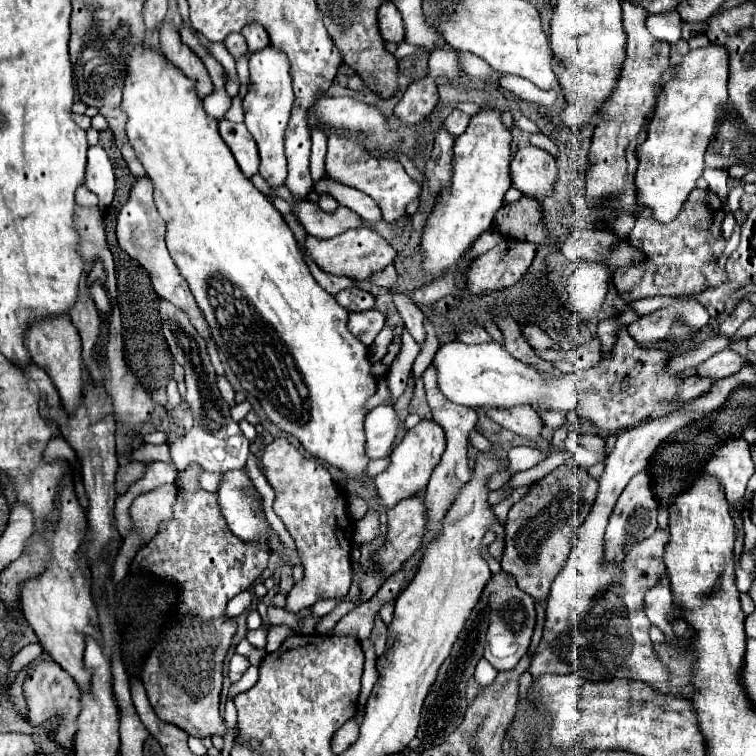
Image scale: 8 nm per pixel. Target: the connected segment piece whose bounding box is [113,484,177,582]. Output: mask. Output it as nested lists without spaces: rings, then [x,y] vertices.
[[[165,484],[155,488],[153,492],[147,492],[145,496],[139,496],[131,506],[131,518],[133,518],[133,530],[123,540],[123,546],[113,562],[113,580],[121,582],[127,574],[129,562],[139,550],[141,544],[151,540],[159,528],[161,522],[171,520],[173,512],[171,506],[177,496],[175,484]]]

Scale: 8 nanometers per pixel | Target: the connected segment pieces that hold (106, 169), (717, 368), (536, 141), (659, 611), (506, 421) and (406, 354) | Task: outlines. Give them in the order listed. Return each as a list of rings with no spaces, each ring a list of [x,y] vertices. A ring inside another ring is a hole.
[[[91,146],[89,148],[89,158],[87,158],[87,172],[85,172],[85,186],[99,196],[99,208],[105,210],[115,192],[115,176],[113,176],[113,166],[107,158],[107,152],[101,146]]]
[[[723,350],[715,356],[711,356],[709,360],[705,360],[703,364],[697,366],[697,376],[703,376],[703,378],[727,378],[727,376],[733,376],[739,372],[739,366],[741,366],[741,356],[733,350]]]
[[[531,134],[531,136],[529,136],[529,142],[531,142],[533,146],[539,146],[539,148],[547,150],[551,156],[559,158],[559,148],[557,148],[557,144],[555,144],[551,138],[547,138],[547,136],[543,136],[543,134]]]
[[[661,576],[661,580],[653,588],[649,588],[649,592],[645,594],[645,612],[647,612],[647,618],[651,620],[651,624],[659,626],[667,636],[671,632],[671,626],[665,618],[667,618],[667,612],[671,610],[671,606],[673,606],[673,596],[671,596],[671,588],[669,588],[669,578]]]
[[[489,408],[489,412],[485,412],[493,422],[497,422],[499,426],[521,434],[521,436],[529,436],[531,440],[535,440],[541,430],[543,430],[543,422],[539,418],[539,414],[533,408]]]
[[[405,328],[402,336],[401,350],[387,374],[388,387],[395,401],[404,392],[412,365],[420,351],[421,347]]]

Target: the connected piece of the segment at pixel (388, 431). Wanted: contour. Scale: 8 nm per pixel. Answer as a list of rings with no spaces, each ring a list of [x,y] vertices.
[[[377,406],[365,418],[365,452],[371,460],[385,458],[393,444],[399,420],[393,406]]]

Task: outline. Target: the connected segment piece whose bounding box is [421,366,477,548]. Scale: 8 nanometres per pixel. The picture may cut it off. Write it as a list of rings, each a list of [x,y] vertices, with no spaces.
[[[429,366],[423,372],[423,384],[425,384],[425,392],[427,392],[427,402],[431,406],[433,412],[433,420],[443,428],[445,432],[445,440],[447,440],[447,448],[443,452],[441,462],[437,464],[437,468],[433,470],[433,476],[427,484],[425,490],[425,514],[427,514],[427,530],[423,536],[423,544],[421,548],[425,548],[425,544],[429,544],[429,536],[433,536],[433,532],[437,532],[437,528],[441,528],[441,516],[445,516],[445,512],[449,512],[449,504],[453,504],[453,500],[457,500],[457,492],[461,492],[461,484],[465,484],[465,480],[469,480],[469,464],[467,464],[467,444],[469,444],[469,432],[473,430],[473,426],[477,424],[477,414],[475,410],[467,408],[467,406],[457,406],[453,402],[449,402],[439,386],[437,386],[437,372],[433,366]]]

